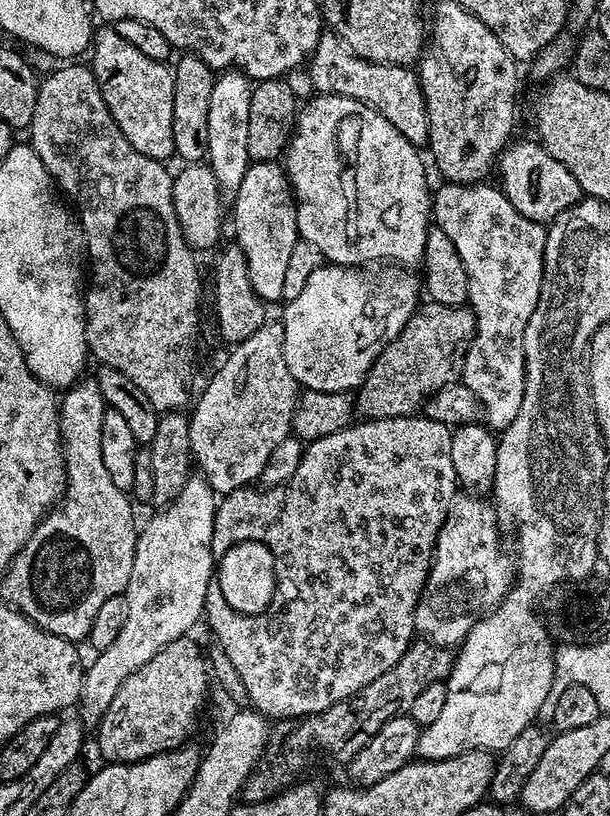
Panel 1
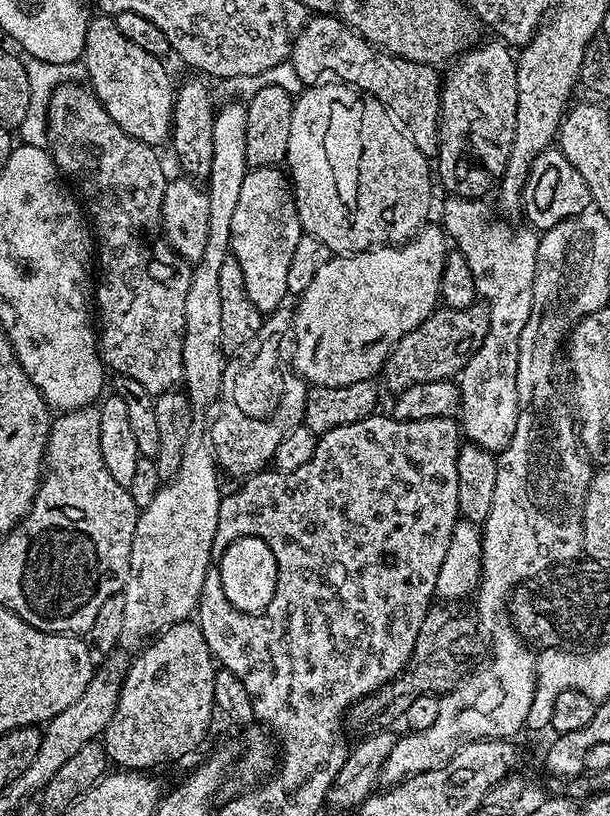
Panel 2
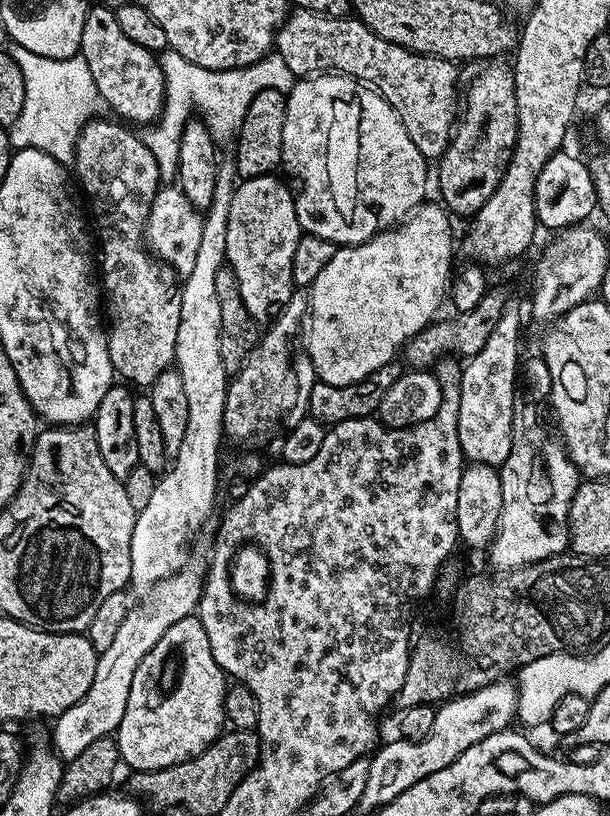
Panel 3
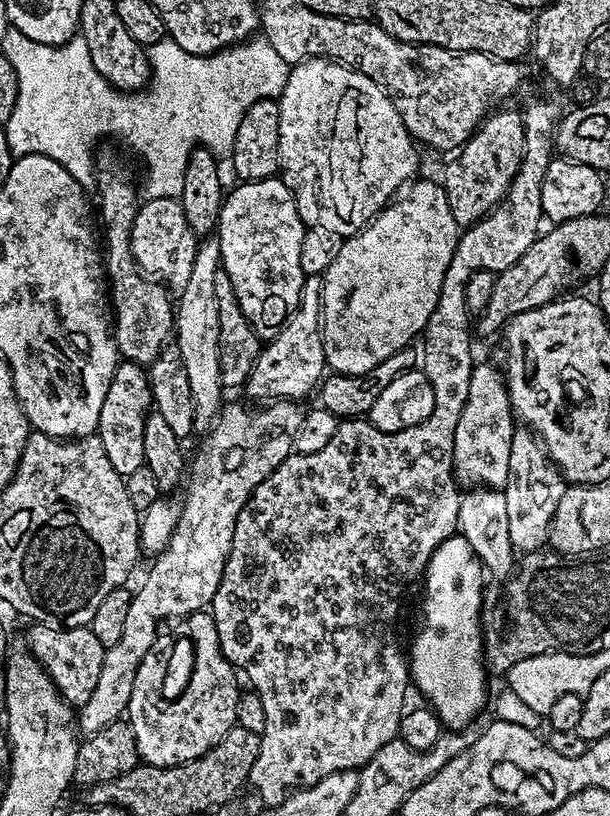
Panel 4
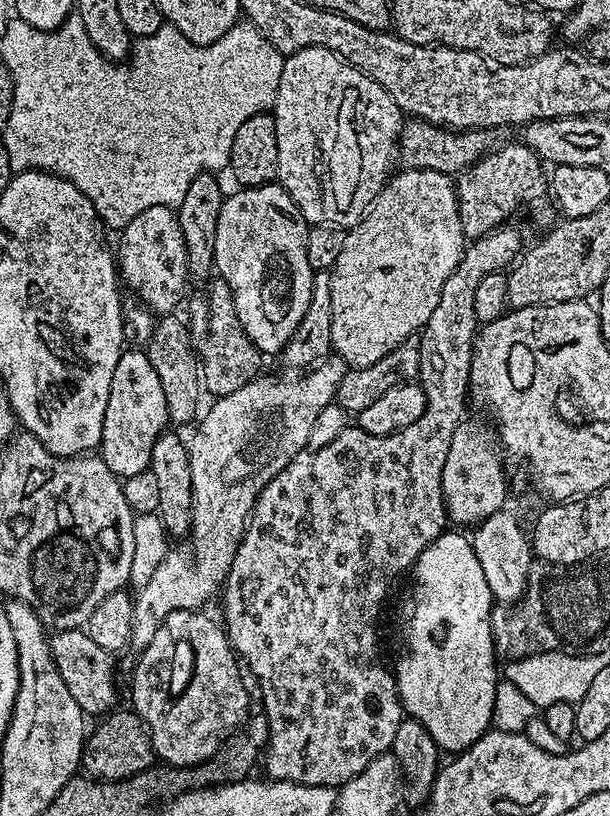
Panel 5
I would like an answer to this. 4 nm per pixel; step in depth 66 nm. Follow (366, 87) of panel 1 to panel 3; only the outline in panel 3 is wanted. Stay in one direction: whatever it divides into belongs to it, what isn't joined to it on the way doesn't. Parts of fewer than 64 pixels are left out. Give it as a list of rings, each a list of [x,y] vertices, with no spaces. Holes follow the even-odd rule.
[[[305,8],[289,11],[284,24],[276,32],[275,51],[290,66],[293,77],[304,78],[309,74],[328,74],[335,69],[337,73],[352,77],[375,88],[384,101],[398,114],[402,126],[406,126],[406,134],[410,134],[410,142],[418,146],[420,153],[429,162],[439,161],[452,139],[452,129],[458,119],[458,92],[460,76],[456,73],[457,65],[440,56],[428,56],[424,52],[412,52],[409,48],[398,46],[367,28],[358,18],[341,18],[339,16],[323,16]]]

